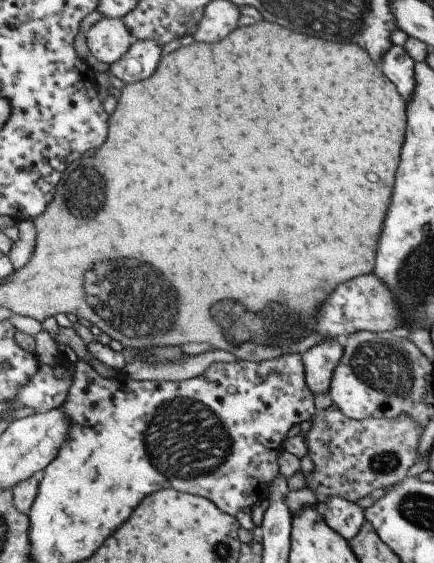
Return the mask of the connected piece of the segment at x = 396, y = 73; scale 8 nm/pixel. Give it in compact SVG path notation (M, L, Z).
M392 45L384 54L380 62L384 74L396 83L400 94L409 103L411 101L417 80L415 73L415 60L408 54L403 45Z

